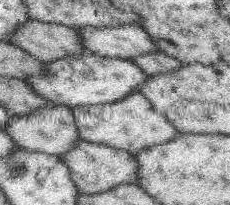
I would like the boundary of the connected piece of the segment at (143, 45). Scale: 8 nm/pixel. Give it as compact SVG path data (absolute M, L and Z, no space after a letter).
M135 24L109 27L75 27L87 51L100 56L131 60L159 51L154 39Z

